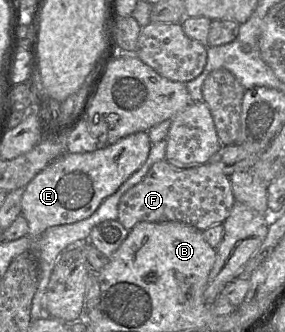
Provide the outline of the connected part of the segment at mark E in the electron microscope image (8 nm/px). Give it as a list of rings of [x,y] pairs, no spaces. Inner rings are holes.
[[[143,131],[93,152],[68,152],[56,159],[24,188],[21,214],[28,222],[28,235],[38,236],[49,227],[90,217],[107,197],[143,166],[151,147],[148,131]]]

